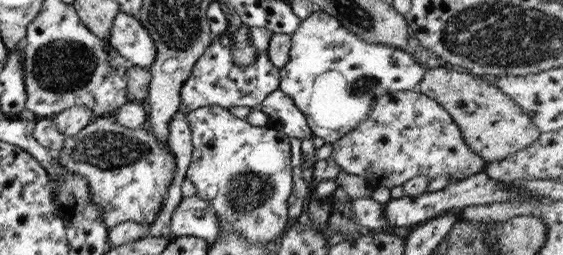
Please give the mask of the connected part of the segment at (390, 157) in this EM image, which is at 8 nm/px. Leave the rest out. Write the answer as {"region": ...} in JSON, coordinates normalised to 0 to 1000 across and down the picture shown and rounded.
{"region":[[[742,353],[691,361],[663,392],[659,427],[636,498],[590,557],[588,612],[604,667],[648,698],[659,737],[696,733],[712,725],[726,698],[758,690],[762,706],[774,694],[796,694],[798,714],[826,702],[842,678],[860,667],[861,627],[835,588],[822,553],[810,486],[787,424]]]}

